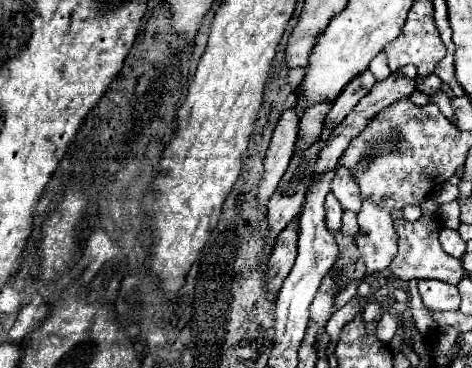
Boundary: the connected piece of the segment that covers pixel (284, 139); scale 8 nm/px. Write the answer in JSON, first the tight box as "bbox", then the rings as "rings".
{"bbox":[259,107,299,211],"rings":[[[295,107],[285,109],[285,113],[281,115],[271,145],[267,149],[267,157],[265,157],[265,179],[259,185],[259,209],[267,211],[265,205],[269,201],[269,197],[273,195],[273,191],[277,189],[277,183],[281,179],[281,175],[287,169],[287,163],[293,155],[295,149],[295,141],[297,141],[297,129],[299,129],[299,111]]]}

